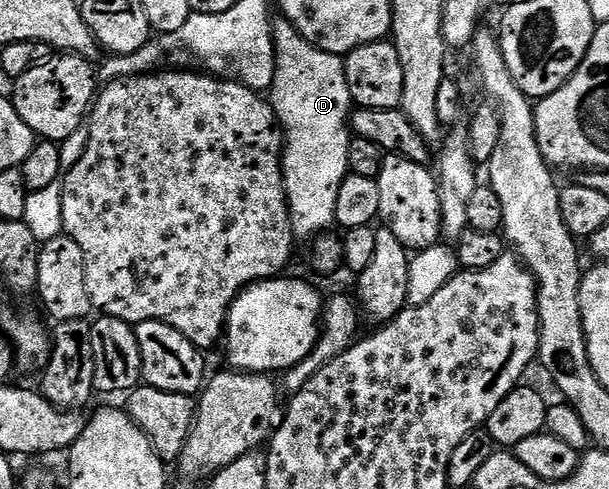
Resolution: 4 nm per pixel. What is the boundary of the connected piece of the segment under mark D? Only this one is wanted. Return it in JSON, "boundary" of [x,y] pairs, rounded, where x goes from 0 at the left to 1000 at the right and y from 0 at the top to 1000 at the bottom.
{"boundary":[[[478,43],[448,45],[452,100],[450,172],[440,184],[450,233],[463,258],[463,364],[470,413],[483,456],[484,487],[514,487],[550,458],[552,399],[575,352],[571,301],[578,266],[578,209],[568,160],[568,127],[557,110],[534,108],[502,84]]]}

